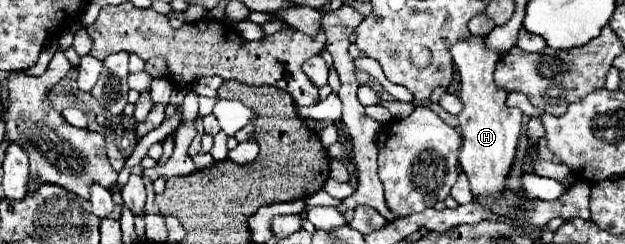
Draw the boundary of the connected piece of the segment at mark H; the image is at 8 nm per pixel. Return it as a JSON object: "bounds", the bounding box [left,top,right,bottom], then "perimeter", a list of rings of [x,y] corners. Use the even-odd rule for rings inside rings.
{"bounds":[452,35,520,197],"perimeter":[[[470,35],[464,41],[458,41],[452,49],[452,57],[456,69],[460,73],[460,99],[462,99],[462,113],[458,115],[460,121],[460,135],[462,135],[462,149],[460,149],[460,165],[468,175],[472,185],[474,197],[478,195],[494,195],[504,187],[506,175],[516,155],[518,135],[520,135],[520,109],[508,107],[506,97],[508,91],[496,87],[494,83],[494,67],[502,57],[502,51],[488,49],[484,45],[484,37]]]}

